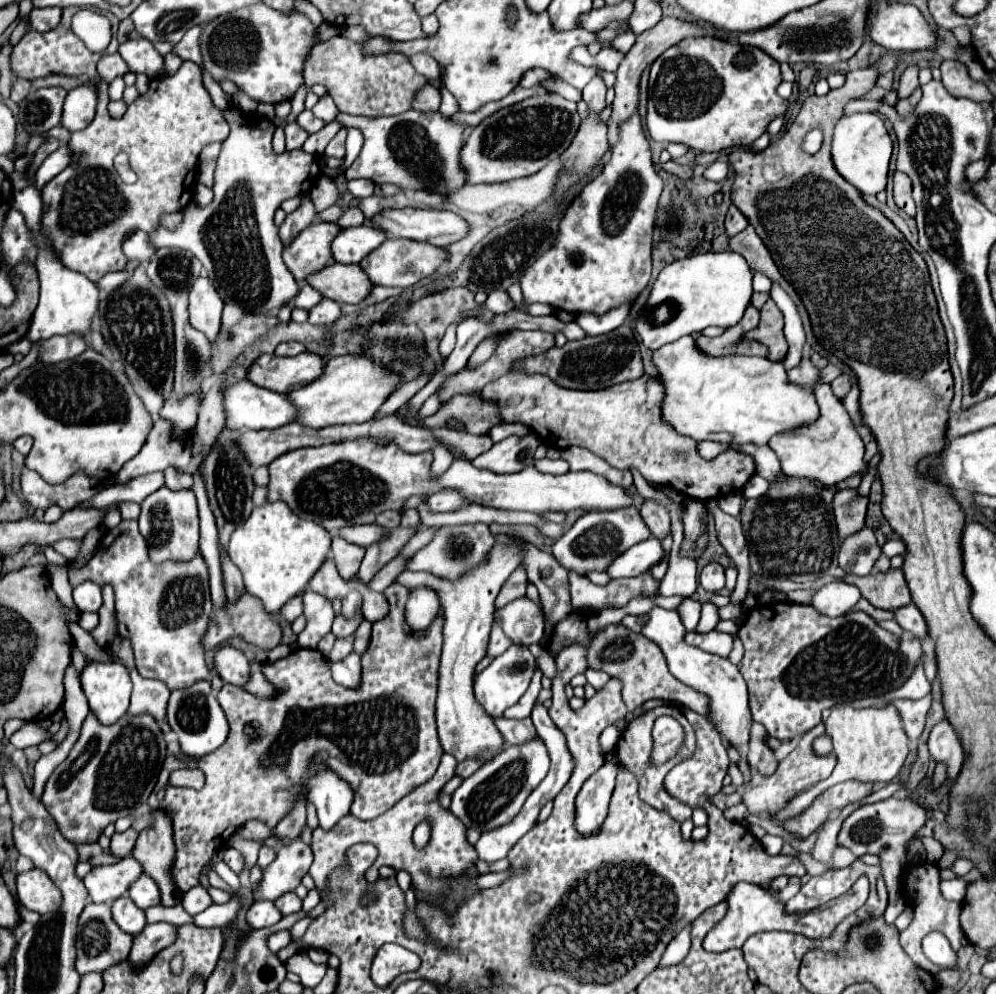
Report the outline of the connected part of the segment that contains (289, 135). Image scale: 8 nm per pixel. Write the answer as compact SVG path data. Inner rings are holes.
M287 123L287 125L285 125L287 151L295 151L295 149L301 149L307 137L309 137L309 133L307 133L307 131L301 131L299 127L295 127L295 123Z

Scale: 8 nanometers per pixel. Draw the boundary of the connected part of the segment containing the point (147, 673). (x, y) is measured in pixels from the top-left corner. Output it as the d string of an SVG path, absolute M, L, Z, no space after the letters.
M121 521L103 535L97 553L81 571L71 571L69 563L71 585L75 587L85 579L93 579L97 585L109 583L115 589L119 635L131 641L141 677L163 681L169 691L209 679L199 641L205 635L205 623L213 605L209 597L209 571L201 553L185 563L153 563L149 559L149 545L139 535L137 521Z

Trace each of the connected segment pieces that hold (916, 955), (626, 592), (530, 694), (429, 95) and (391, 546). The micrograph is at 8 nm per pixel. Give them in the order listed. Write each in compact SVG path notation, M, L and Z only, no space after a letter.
M933 863L913 865L913 867L907 869L907 873L905 873L905 877L903 877L903 885L905 885L903 889L905 889L905 893L907 893L907 899L911 901L911 907L913 907L913 921L911 921L911 925L901 933L901 947L903 947L905 953L913 959L913 963L917 963L917 967L925 969L925 971L932 975L947 968L939 967L925 959L925 955L923 955L923 951L921 951L921 939L923 939L927 933L931 933L931 931L941 931L941 933L949 939L949 943L951 943L951 947L953 947L955 951L961 949L961 941L963 941L963 931L961 931L961 927L959 927L961 903L943 899L943 895L941 895L941 891L939 891L939 881L941 881L941 877L939 877L939 867L933 865Z
M575 571L569 573L569 593L571 593L571 613L579 613L579 615L587 615L587 611L591 613L599 613L603 609L621 609L625 607L631 599L655 599L659 597L659 585L661 581L653 579L653 575L649 571L645 571L639 577L631 577L631 579L611 579L607 585L595 585L591 583L587 577L577 575Z
M537 669L535 675L533 675L533 681L529 685L529 689L525 691L525 695L513 705L509 707L509 711L505 711L503 717L513 717L513 719L523 719L523 717L529 717L531 715L531 709L533 709L533 703L541 691L541 677L543 673Z
M427 85L423 91L417 93L417 97L413 101L413 109L425 111L425 113L435 113L439 109L439 103L441 103L439 89L433 85Z
M397 527L397 529L393 529L389 533L389 539L383 539L375 547L369 547L367 553L365 553L365 559L361 563L361 569L357 573L359 581L367 585L375 577L375 573L379 569L383 569L399 553L399 549L407 543L407 539L413 533L415 533L413 529L401 529L401 527Z

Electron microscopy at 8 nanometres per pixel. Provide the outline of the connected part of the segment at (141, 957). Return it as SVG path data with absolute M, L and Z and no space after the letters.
M171 923L145 925L141 935L133 939L129 961L133 961L135 965L141 965L145 963L145 959L151 959L157 951L175 943L175 939L177 939L177 925L171 925Z

